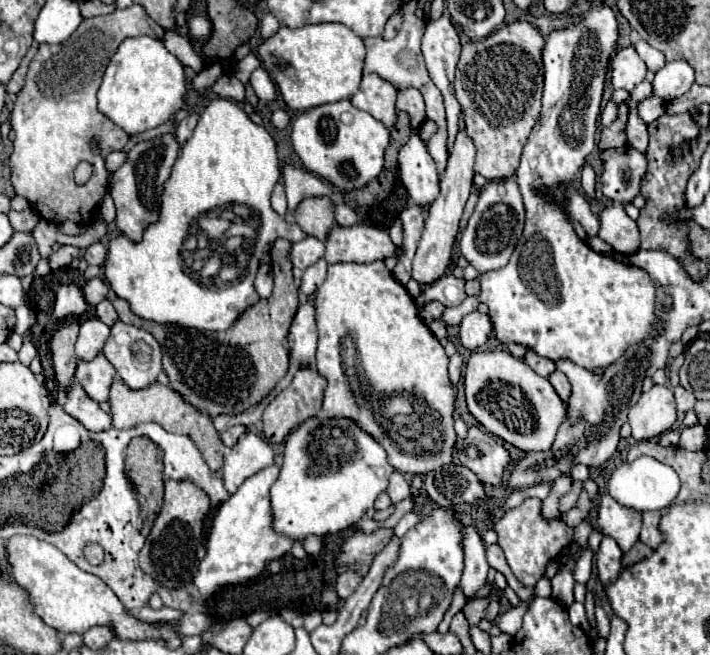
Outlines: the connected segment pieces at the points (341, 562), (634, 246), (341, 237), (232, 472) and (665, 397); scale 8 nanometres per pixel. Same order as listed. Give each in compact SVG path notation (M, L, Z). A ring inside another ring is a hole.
M379 527L373 533L357 531L341 545L339 555L335 557L335 571L337 573L355 571L357 575L363 577L369 571L375 555L381 551L381 547L385 547L385 543L389 543L391 537L393 529L385 527Z
M613 203L609 207L605 207L599 213L599 237L603 241L607 241L617 253L621 255L633 255L639 249L639 231L637 231L637 223L625 213L625 207L621 203Z
M335 225L325 243L324 259L329 265L341 261L373 263L393 255L403 255L403 247L397 247L387 231L369 225L353 225L347 229Z
M243 433L231 453L225 457L223 483L229 493L235 493L243 481L257 471L273 465L273 449L257 433Z
M653 385L641 395L637 405L629 409L629 425L635 441L659 437L673 427L675 419L673 391L665 385Z

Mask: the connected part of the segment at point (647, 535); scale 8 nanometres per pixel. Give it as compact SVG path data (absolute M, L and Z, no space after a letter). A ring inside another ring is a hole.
M665 509L663 511L651 511L651 513L643 513L643 529L641 529L641 541L645 543L645 545L649 545L651 549L655 549L661 541L663 541L663 535L659 533L659 529L657 529L657 523L659 523L659 519L661 519L661 515L665 513Z

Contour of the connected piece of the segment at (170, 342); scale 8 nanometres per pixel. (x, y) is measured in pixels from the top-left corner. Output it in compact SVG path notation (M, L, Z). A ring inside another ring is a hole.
M277 239L271 247L271 271L273 271L273 293L269 299L257 301L253 307L243 311L243 315L227 329L227 331L199 331L199 329L189 329L181 325L159 325L147 319L141 319L129 309L129 303L125 299L115 299L113 307L117 309L119 317L123 323L137 325L145 331L149 331L159 343L161 343L161 353L163 353L163 369L169 377L169 383L173 391L177 391L189 405L193 405L197 411L215 417L215 415L239 415L249 409L253 409L257 403L261 403L269 391L285 377L289 369L289 351L283 347L283 341L287 337L289 325L293 321L293 315L297 311L297 287L293 283L291 275L291 259L289 259L289 247L291 241L287 239Z

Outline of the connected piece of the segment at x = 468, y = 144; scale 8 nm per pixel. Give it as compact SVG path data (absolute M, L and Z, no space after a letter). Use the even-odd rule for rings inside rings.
M459 131L455 147L447 161L447 171L441 177L441 195L429 207L429 215L425 219L425 229L423 229L423 235L421 235L421 241L419 241L415 259L413 259L413 279L417 279L421 285L429 285L429 283L437 281L439 277L445 275L445 271L449 267L451 249L453 249L453 243L457 241L457 233L459 233L459 219L461 219L465 201L473 187L473 161L475 161L475 145L465 135L465 131Z

